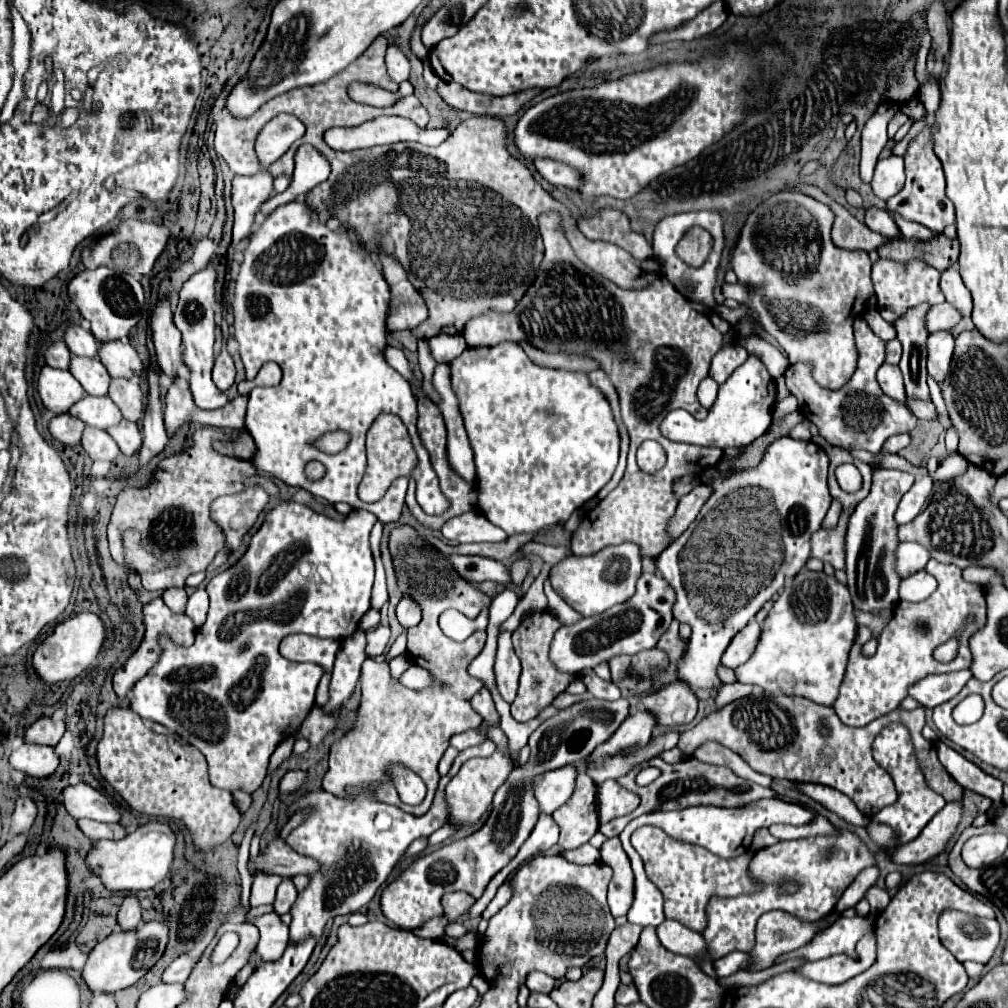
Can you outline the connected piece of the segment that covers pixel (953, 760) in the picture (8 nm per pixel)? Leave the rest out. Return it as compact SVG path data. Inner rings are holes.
M937 743L939 761L949 771L949 775L965 789L971 789L979 795L989 797L993 803L1001 803L1003 795L1003 783L985 771L981 771L975 763L967 761L963 755L959 755L955 749L947 747L945 743Z

